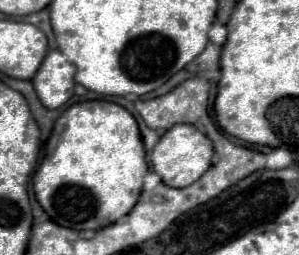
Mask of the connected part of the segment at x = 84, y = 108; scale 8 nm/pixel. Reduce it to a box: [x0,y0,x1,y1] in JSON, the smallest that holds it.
[34,101,148,229]

